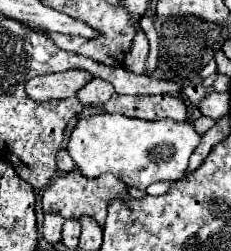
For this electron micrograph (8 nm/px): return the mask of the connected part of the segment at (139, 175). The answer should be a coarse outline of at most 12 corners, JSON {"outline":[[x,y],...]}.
{"outline":[[80,117],[68,155],[128,187],[182,179],[192,123]]}

